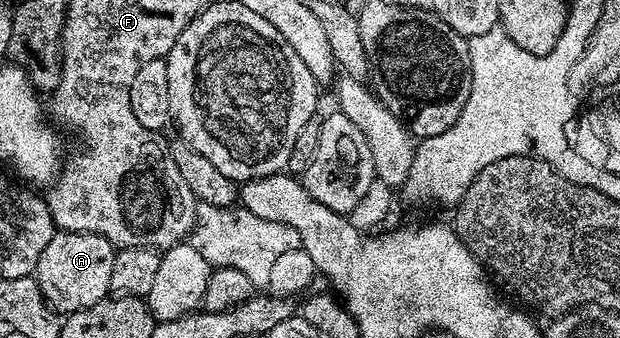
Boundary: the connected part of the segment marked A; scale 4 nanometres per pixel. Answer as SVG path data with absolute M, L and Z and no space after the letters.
M57 231L52 234L50 243L46 243L42 255L38 255L34 276L42 295L57 314L77 313L109 296L116 251L110 239L97 233Z

